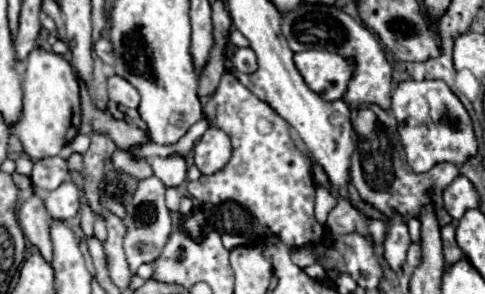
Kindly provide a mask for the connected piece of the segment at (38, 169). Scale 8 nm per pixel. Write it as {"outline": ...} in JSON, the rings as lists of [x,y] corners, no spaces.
{"outline":[[[52,156],[52,158],[42,158],[34,162],[32,182],[36,186],[56,190],[66,180],[70,180],[70,172],[68,172],[68,164],[64,158]]]}

